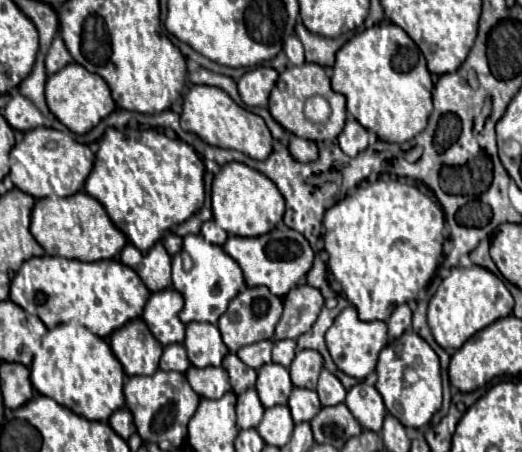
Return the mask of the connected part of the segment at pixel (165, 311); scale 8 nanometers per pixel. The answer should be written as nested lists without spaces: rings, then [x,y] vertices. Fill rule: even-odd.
[[[175,289],[153,293],[145,305],[143,321],[163,347],[167,343],[183,343],[185,339],[185,325],[179,319],[181,309],[183,297]]]

